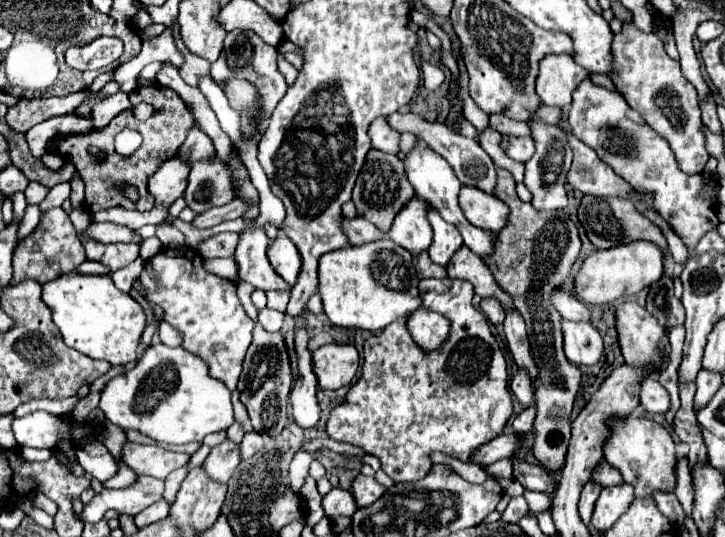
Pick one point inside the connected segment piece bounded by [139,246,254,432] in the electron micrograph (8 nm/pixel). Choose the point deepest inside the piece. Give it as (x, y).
(214, 326)

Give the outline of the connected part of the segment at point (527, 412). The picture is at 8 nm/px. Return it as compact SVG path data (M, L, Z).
M535 407L524 409L518 417L515 418L512 426L517 433L525 433L532 430L533 421L536 415Z

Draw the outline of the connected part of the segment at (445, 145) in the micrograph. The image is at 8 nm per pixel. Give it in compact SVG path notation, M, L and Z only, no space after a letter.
M394 112L394 114L388 114L386 116L388 124L398 130L398 132L412 132L416 138L424 140L434 152L438 152L456 172L460 184L466 184L466 186L476 186L484 192L492 192L494 190L494 180L496 180L496 166L494 162L490 160L490 156L480 148L478 142L470 140L470 138L464 138L462 134L456 134L452 132L450 128L446 128L442 122L428 122L424 120L422 116L418 114L400 114L400 112Z

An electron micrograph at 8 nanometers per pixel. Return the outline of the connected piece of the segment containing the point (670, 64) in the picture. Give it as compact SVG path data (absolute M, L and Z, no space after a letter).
M632 22L622 26L622 32L614 36L612 42L612 52L614 52L614 76L612 82L618 86L618 92L626 98L626 102L640 112L640 116L662 136L674 156L682 172L686 174L702 174L706 162L708 162L708 152L706 152L706 134L704 134L704 124L700 118L700 106L696 98L694 86L682 76L680 64L668 58L664 52L662 40L650 32L638 32Z

